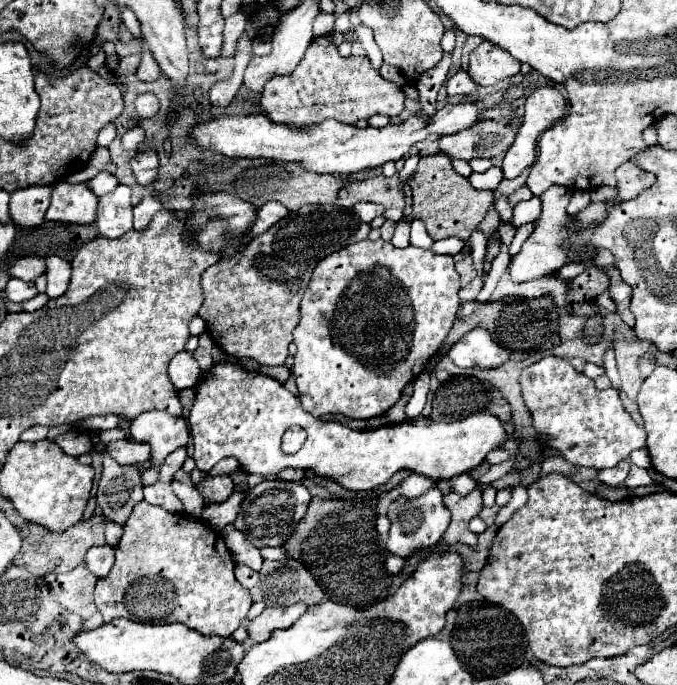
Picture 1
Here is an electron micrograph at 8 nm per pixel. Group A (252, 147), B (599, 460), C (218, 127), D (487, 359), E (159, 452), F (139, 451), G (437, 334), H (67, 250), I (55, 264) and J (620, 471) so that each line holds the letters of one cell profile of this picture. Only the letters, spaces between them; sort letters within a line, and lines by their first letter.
A C
B
D
E
F
G
H
I
J

